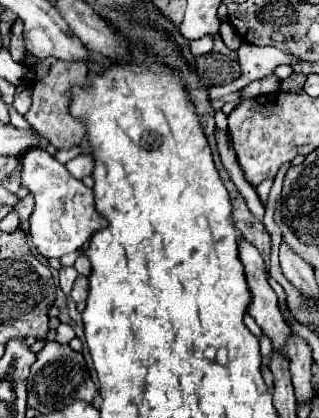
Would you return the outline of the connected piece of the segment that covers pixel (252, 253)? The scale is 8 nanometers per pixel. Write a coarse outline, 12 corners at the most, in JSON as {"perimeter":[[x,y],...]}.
{"perimeter":[[240,240],[250,316],[284,354],[292,330],[280,314],[260,252]]}

